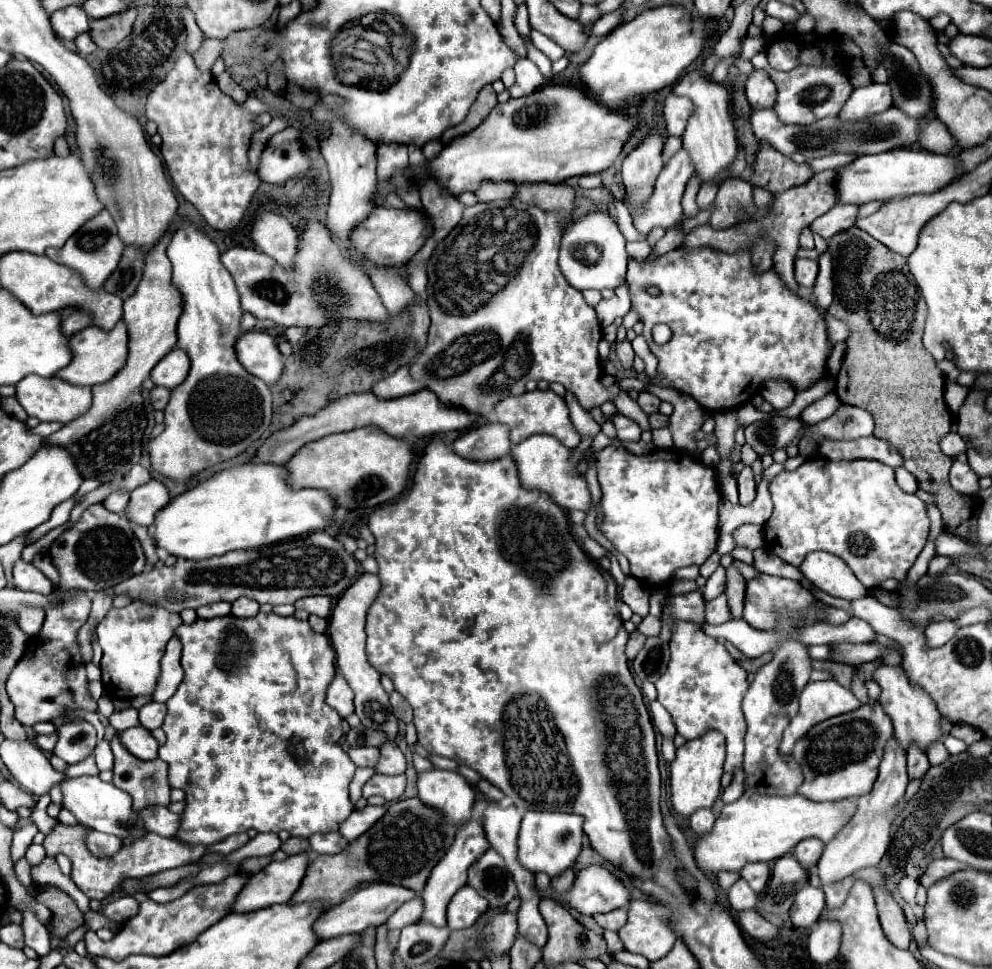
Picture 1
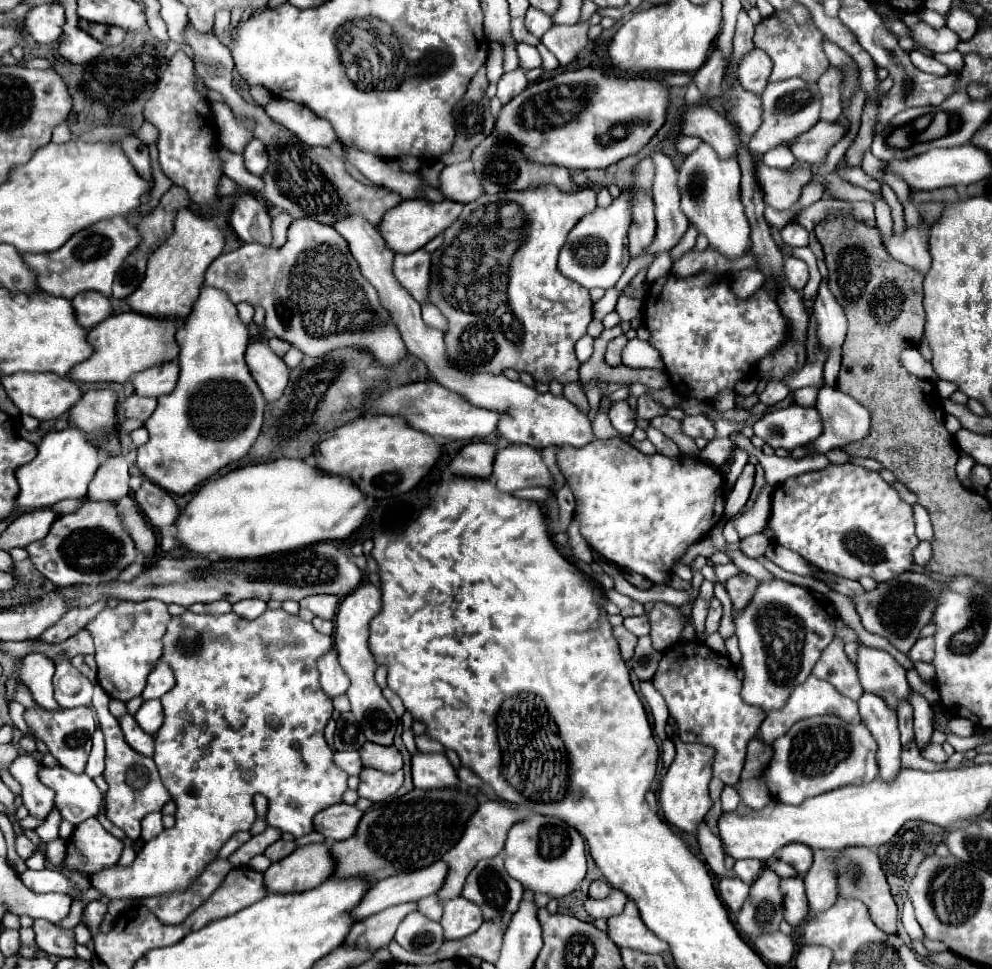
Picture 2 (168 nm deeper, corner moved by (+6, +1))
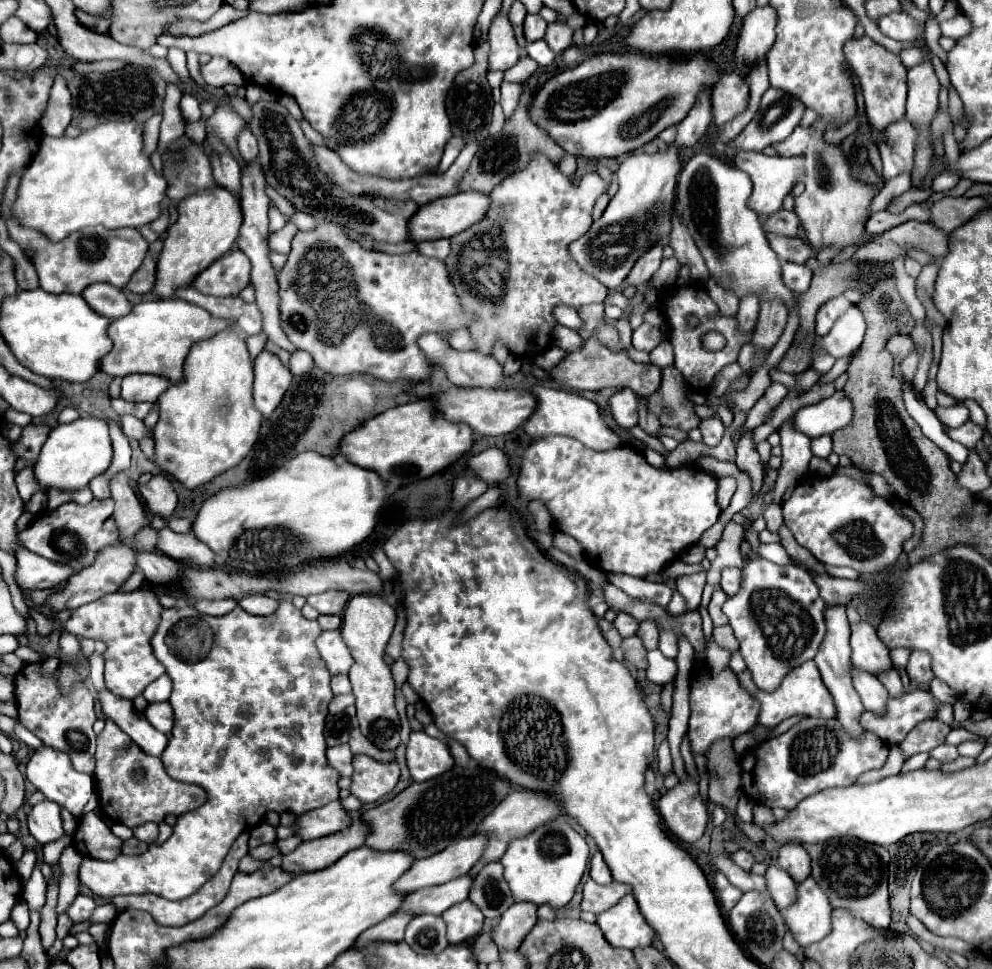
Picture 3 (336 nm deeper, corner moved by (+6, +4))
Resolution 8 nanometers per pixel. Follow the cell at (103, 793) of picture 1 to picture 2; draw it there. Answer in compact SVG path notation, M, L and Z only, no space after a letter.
M61 765L41 767L39 779L43 785L55 791L55 807L71 825L79 825L85 819L99 815L103 793L85 773L75 775Z

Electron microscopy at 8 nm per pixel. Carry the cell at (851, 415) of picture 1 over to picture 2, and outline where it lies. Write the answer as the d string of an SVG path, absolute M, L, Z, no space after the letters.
M821 387L815 407L825 425L823 435L817 437L817 441L811 441L819 453L859 441L869 433L869 411L837 387Z

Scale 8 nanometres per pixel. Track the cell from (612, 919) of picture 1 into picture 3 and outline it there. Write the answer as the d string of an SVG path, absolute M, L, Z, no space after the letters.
M587 880L583 886L583 900L581 908L593 914L601 914L609 908L613 908L625 894L629 894L631 888L619 882L611 882L607 886L595 884L593 880Z

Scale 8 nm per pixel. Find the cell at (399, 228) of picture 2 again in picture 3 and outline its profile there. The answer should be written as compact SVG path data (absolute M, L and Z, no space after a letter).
M461 192L449 198L437 198L425 206L419 206L417 214L409 220L409 238L411 242L419 244L425 240L439 240L439 238L451 238L467 228L471 228L475 222L479 222L489 208L489 196L475 194L475 192Z

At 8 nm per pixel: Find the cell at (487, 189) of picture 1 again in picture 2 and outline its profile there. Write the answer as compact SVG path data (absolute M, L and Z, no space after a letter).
M471 161L445 167L441 171L437 189L445 199L459 203L471 203L483 195L481 181L477 181L477 175L471 171Z

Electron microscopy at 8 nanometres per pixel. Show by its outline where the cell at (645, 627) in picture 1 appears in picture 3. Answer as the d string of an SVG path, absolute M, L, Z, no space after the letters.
M625 612L617 614L617 618L615 618L613 624L615 624L615 628L619 630L619 634L621 634L623 638L635 636L635 634L637 634L637 626L639 626L637 618L633 618L631 614L625 614Z

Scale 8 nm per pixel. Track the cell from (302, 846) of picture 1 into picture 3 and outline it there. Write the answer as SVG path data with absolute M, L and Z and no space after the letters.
M271 842L271 844L261 844L261 846L253 848L249 854L251 854L253 858L259 858L259 860L269 860L269 858L277 856L279 850L277 850L277 844Z

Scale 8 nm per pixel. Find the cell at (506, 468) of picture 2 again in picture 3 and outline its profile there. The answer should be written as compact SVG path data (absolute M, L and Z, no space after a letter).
M489 448L469 458L467 466L487 484L501 484L509 478L509 460L499 448Z

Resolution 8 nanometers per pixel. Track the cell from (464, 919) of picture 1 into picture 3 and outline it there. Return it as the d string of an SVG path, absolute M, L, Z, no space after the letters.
M469 900L451 906L441 916L447 924L447 938L451 944L459 944L469 936L477 936L483 928L481 910L477 910L477 906L473 906L473 902Z

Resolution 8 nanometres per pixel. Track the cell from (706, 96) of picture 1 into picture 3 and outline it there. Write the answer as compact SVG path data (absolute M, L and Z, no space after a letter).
M707 152L695 154L677 176L677 204L681 206L681 218L711 276L739 298L755 292L759 298L781 298L791 310L795 306L795 294L781 280L781 262L765 238L757 212L747 206L749 196L749 176Z

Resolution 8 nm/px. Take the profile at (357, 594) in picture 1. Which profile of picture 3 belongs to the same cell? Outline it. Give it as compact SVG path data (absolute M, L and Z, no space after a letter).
M357 594L347 602L347 608L343 612L343 624L341 624L343 640L349 646L351 656L355 660L349 670L349 680L353 686L359 728L365 734L365 738L369 738L375 746L383 750L395 750L397 744L401 742L399 738L401 726L395 708L395 682L391 676L391 668L383 658L395 620L397 620L397 612L393 606L389 606L383 600L383 596Z

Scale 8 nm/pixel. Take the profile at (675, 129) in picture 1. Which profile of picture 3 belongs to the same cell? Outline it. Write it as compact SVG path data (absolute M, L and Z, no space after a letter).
M739 150L733 156L733 166L737 166L739 170L745 170L753 182L753 192L749 198L749 206L757 212L761 223L773 212L777 212L783 206L783 198L791 192L791 188L801 182L801 178L805 178L805 158L797 156L797 158L781 158L781 156L765 156L763 152L747 152L747 150Z

